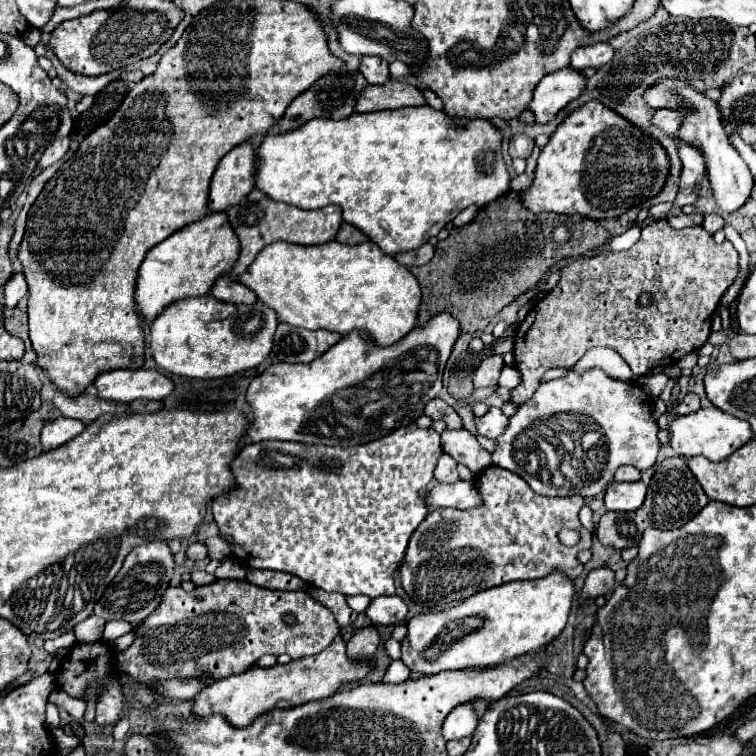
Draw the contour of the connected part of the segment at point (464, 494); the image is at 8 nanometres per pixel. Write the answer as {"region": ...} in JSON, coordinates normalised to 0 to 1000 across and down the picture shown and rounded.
{"region":[[[606,635],[601,640],[577,640],[569,651],[563,651],[561,664],[566,669],[566,680],[585,672],[619,675],[624,669],[635,669],[635,656],[630,653],[627,635]]]}

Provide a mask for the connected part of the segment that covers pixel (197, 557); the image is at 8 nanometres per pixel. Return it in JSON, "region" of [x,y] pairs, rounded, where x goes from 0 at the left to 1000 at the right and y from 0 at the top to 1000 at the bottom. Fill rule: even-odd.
{"region":[[[257,717],[257,720],[251,720],[249,728],[246,728],[246,738],[249,738],[249,741],[257,741],[257,743],[270,741],[272,733],[275,733],[275,730],[272,730],[272,722],[270,722],[267,717]]]}

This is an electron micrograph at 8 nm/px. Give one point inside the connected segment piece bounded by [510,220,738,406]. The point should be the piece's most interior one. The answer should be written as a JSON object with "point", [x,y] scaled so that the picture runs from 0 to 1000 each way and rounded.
{"point":[786,402]}

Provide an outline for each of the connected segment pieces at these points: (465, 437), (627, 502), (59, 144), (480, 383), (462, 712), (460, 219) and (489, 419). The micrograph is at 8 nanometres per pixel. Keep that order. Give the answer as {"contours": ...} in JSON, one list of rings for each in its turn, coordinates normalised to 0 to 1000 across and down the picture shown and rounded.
{"contours":[[[[590,566],[585,571],[585,593],[603,611],[622,619],[622,624],[627,630],[635,627],[635,622],[640,622],[651,614],[648,601],[632,587],[630,577],[622,574],[616,566],[606,566],[606,569]]],[[[807,638],[799,653],[799,667],[804,675],[815,677],[833,677],[844,675],[852,664],[854,640],[847,638]]],[[[87,180],[87,183],[77,183],[77,185],[71,185],[61,198],[58,198],[58,204],[56,204],[56,209],[50,212],[50,225],[61,225],[63,220],[69,220],[71,214],[77,214],[87,201],[90,201],[90,193],[93,193],[93,183]]],[[[646,471],[646,474],[640,474],[638,481],[630,489],[627,513],[640,513],[640,511],[657,508],[664,484],[667,484],[664,471]]],[[[627,929],[606,931],[587,952],[585,971],[590,979],[603,979],[614,974],[624,974],[632,960],[632,947],[627,939]]],[[[616,272],[608,283],[603,283],[603,288],[598,291],[598,296],[601,296],[601,299],[614,299],[614,296],[619,296],[630,283],[632,283],[632,272]]],[[[648,540],[638,553],[630,553],[630,566],[632,574],[656,582],[659,574],[672,566],[672,553],[664,548],[661,540]]]]}

